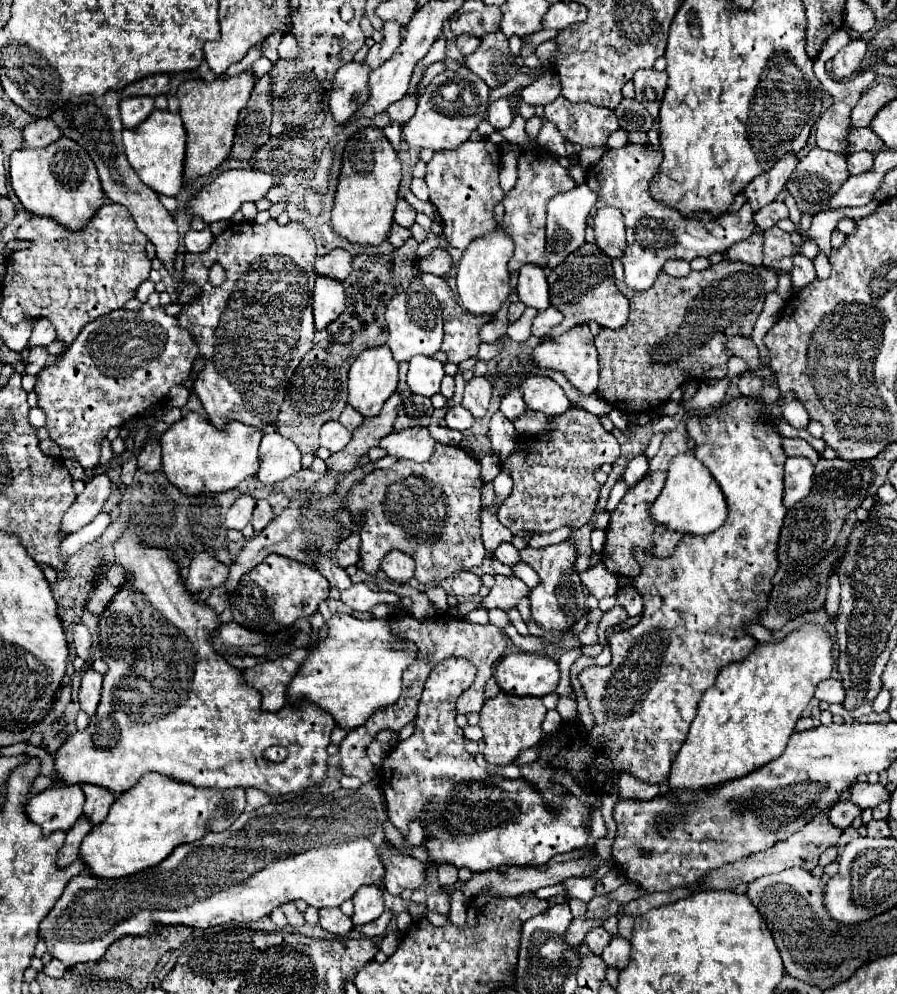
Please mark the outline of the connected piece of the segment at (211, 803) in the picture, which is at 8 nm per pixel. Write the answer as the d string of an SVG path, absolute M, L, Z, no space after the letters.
M146 774L134 788L122 792L110 808L114 812L84 836L80 858L98 878L130 876L162 862L176 844L194 842L208 830L220 832L230 828L230 824L244 812L244 806L246 798L242 788L194 788L166 776Z

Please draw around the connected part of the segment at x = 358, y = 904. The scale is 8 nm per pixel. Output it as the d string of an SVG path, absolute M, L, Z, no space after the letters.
M374 884L358 888L358 892L352 896L352 902L354 902L354 912L352 912L350 918L352 918L354 926L368 924L368 922L376 920L384 912L382 890L378 886L374 886Z

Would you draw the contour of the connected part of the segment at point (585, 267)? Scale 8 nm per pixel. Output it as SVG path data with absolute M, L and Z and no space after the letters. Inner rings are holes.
M584 244L576 252L572 252L562 264L558 264L548 274L548 286L550 286L550 302L564 314L564 322L556 326L550 336L564 334L576 324L584 322L598 322L600 326L618 330L628 320L628 304L622 292L618 292L614 284L614 270L610 258L596 246L596 244Z

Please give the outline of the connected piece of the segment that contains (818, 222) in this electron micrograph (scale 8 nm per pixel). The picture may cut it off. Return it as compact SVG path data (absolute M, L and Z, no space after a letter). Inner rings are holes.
M872 200L864 206L858 206L858 208L836 208L836 210L824 210L820 214L814 216L812 220L812 226L806 230L806 238L814 238L816 244L820 246L822 252L826 252L830 256L830 236L832 230L836 230L838 222L842 218L852 218L852 220L858 220L862 216L870 216L876 208L879 206L878 200Z

